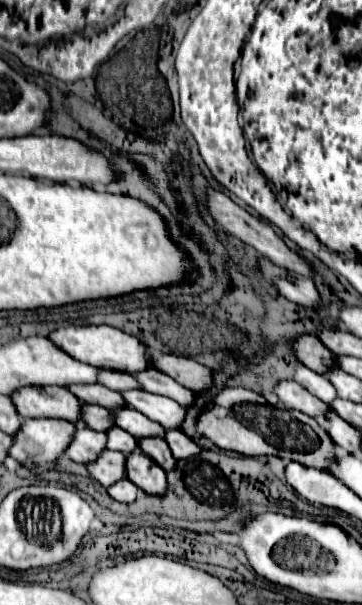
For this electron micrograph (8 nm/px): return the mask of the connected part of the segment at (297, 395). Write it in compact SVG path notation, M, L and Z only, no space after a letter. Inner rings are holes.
M281 381L281 383L277 385L277 397L279 397L283 403L291 405L293 409L303 411L303 413L307 413L307 415L313 415L315 419L323 419L325 411L333 411L331 405L319 401L317 397L313 397L305 387L297 385L295 381Z

